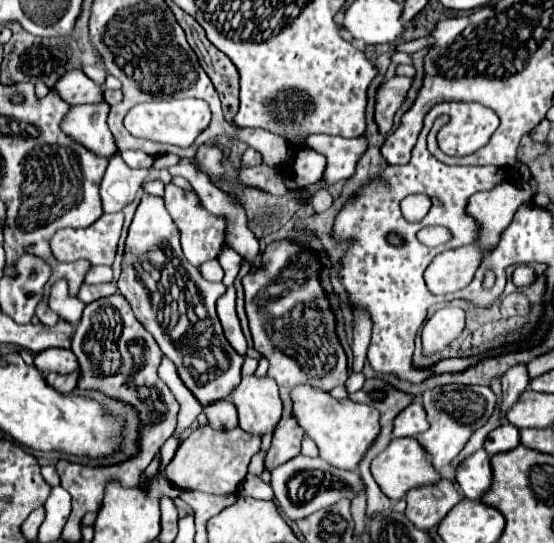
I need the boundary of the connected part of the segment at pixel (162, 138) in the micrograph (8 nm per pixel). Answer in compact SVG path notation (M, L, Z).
M161 98L131 108L125 118L125 128L137 138L187 148L209 126L209 122L211 122L211 110L207 102L196 98Z

